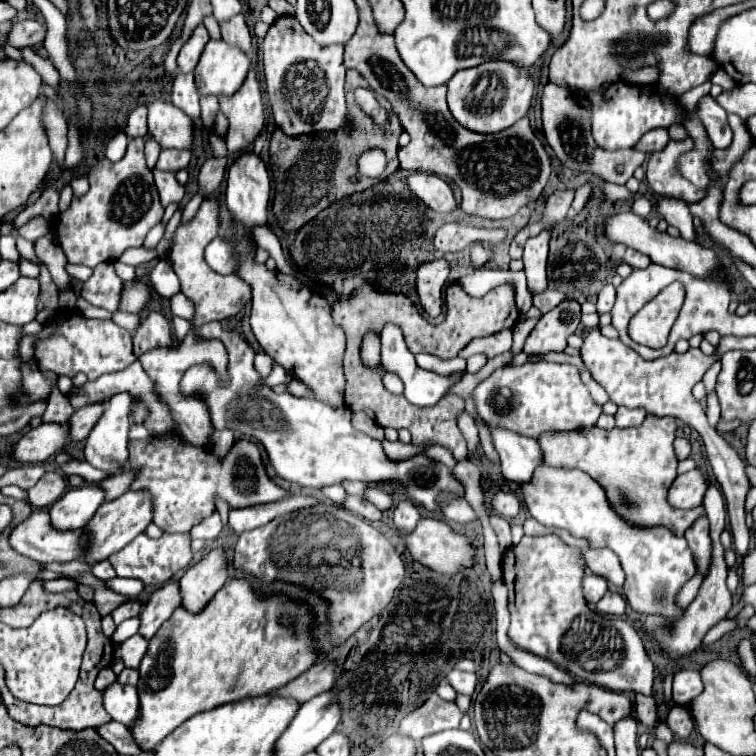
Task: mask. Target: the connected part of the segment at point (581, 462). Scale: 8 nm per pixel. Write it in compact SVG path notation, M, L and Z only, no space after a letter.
M648 415L640 427L612 431L592 427L586 431L548 431L538 437L544 463L566 465L586 471L606 491L610 507L628 525L636 527L666 527L678 537L684 537L686 529L694 525L696 515L706 515L704 507L674 509L668 503L668 487L677 477L678 459L674 455L672 441L676 437L674 417L658 419Z

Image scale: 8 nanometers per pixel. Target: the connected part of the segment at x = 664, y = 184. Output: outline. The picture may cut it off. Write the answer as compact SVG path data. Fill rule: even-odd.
M690 137L682 141L670 139L662 151L650 155L648 167L646 167L646 179L648 179L648 185L658 195L684 199L684 201L700 201L705 197L707 189L696 188L678 171L680 155L692 150L693 147L694 142Z

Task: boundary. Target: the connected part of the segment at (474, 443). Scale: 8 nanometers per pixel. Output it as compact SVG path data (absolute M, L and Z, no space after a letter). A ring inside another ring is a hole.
M466 409L458 415L458 427L468 441L468 453L474 453L476 447L478 447L478 427L476 427L472 415Z

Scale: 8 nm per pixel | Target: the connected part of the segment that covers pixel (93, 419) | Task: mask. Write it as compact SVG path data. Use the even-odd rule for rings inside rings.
M100 401L100 403L86 405L82 409L76 409L74 415L70 417L70 439L72 441L86 439L90 435L90 431L94 429L94 425L98 423L98 417L104 413L106 405L108 405L108 401Z

